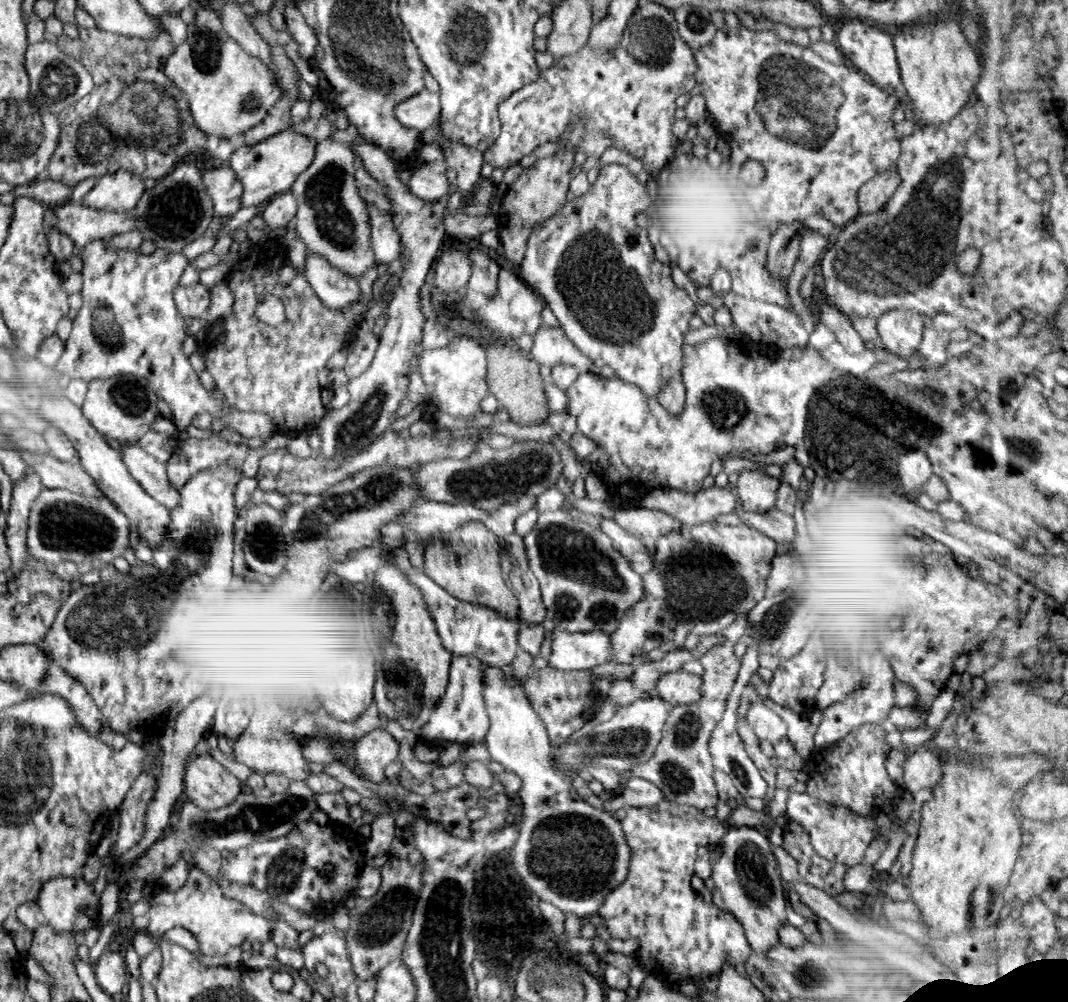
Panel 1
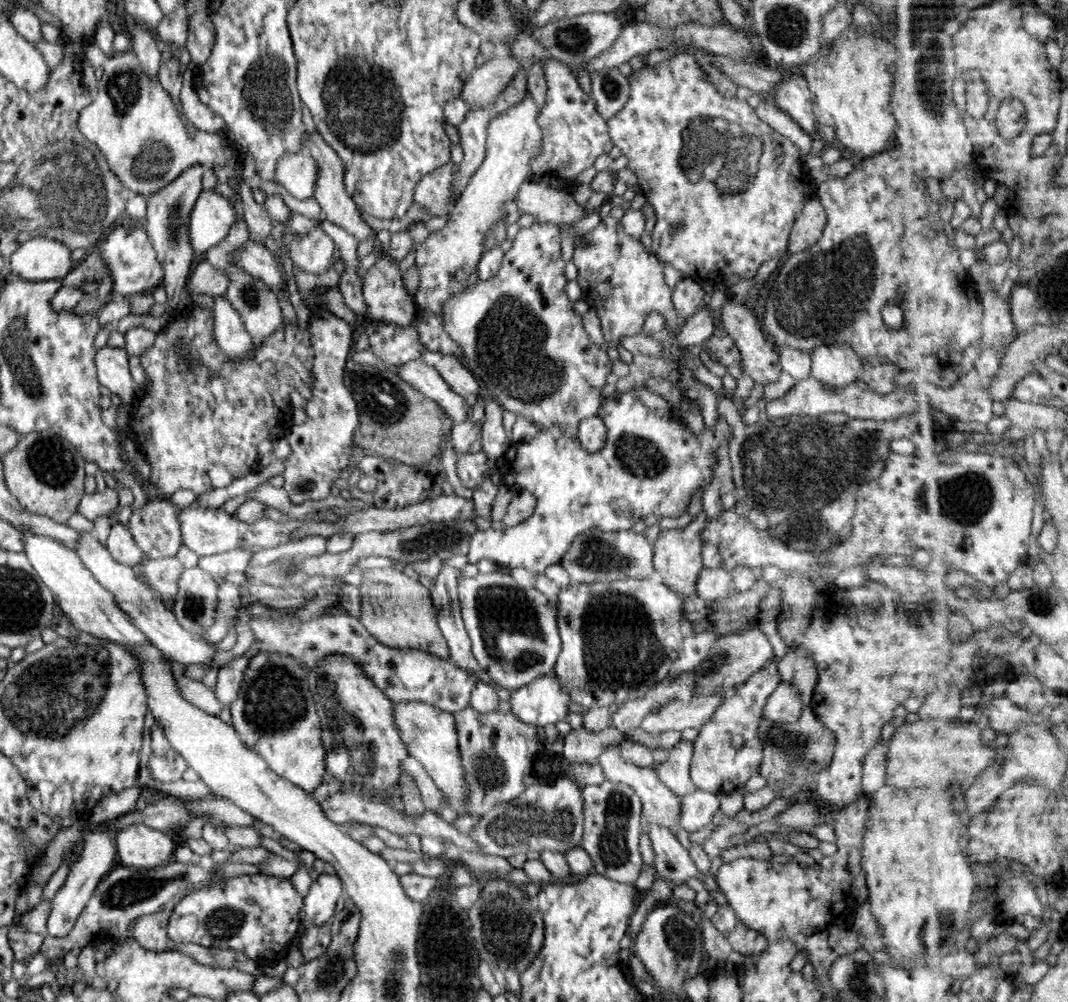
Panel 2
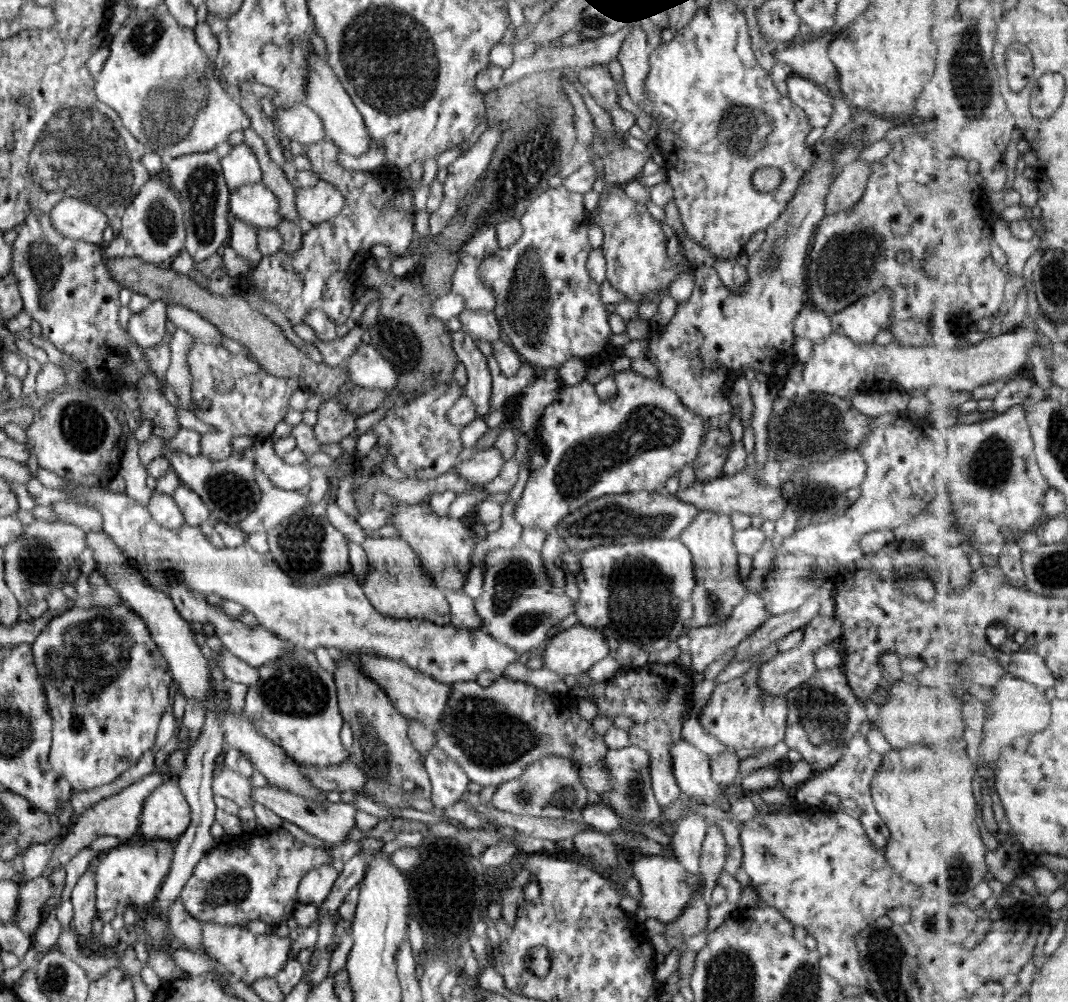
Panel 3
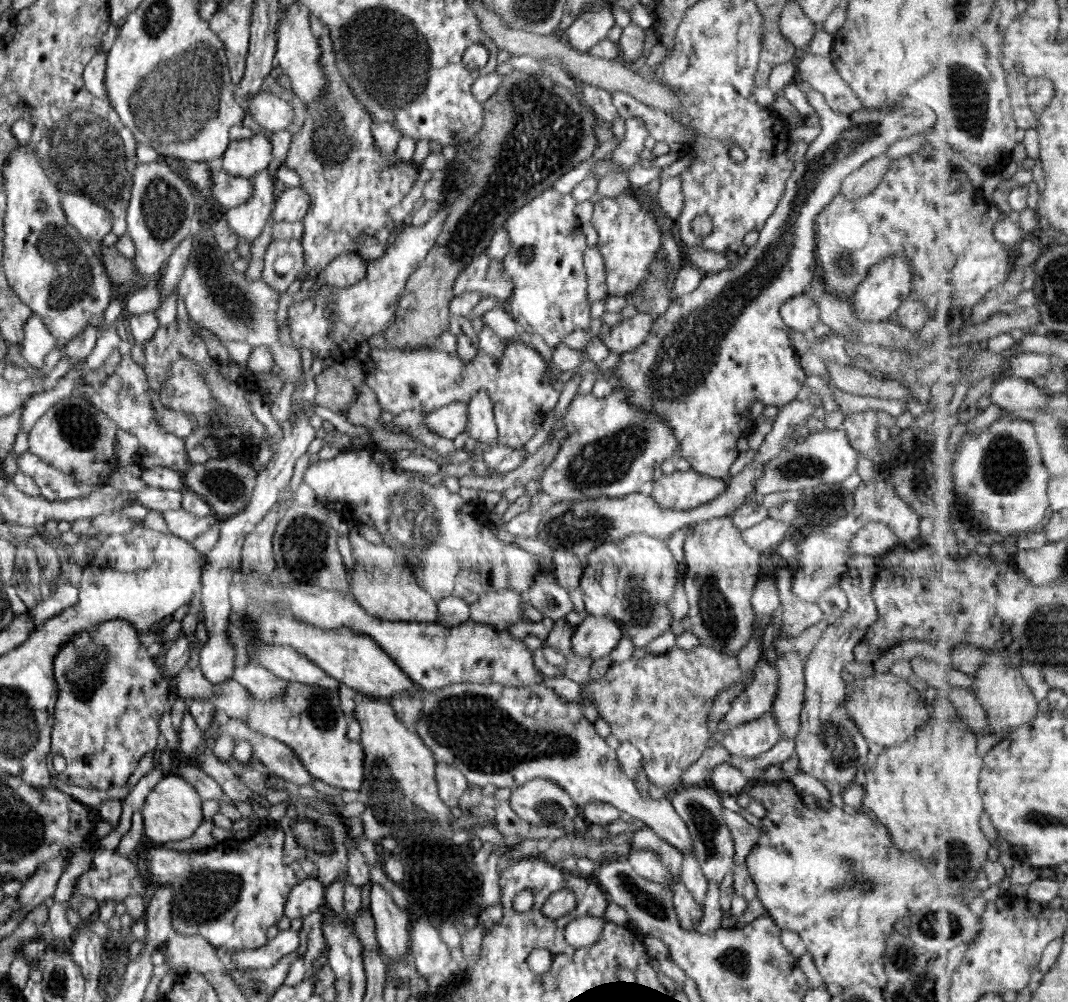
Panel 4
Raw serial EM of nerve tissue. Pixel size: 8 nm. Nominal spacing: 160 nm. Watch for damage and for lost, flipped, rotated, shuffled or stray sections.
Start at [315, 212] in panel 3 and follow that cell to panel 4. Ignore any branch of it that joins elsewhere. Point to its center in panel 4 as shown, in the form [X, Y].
[292, 205]

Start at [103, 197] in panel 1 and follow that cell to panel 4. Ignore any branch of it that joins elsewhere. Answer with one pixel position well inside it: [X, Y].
[94, 222]

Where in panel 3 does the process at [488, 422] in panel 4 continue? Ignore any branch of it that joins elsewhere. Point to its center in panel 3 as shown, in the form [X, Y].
[479, 380]

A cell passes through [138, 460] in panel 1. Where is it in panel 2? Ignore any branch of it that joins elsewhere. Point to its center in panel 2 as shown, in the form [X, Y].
[148, 614]

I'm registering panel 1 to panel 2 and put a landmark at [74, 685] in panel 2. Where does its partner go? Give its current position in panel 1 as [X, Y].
[149, 607]

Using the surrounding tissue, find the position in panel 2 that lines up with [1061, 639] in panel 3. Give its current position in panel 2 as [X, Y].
[1063, 669]

